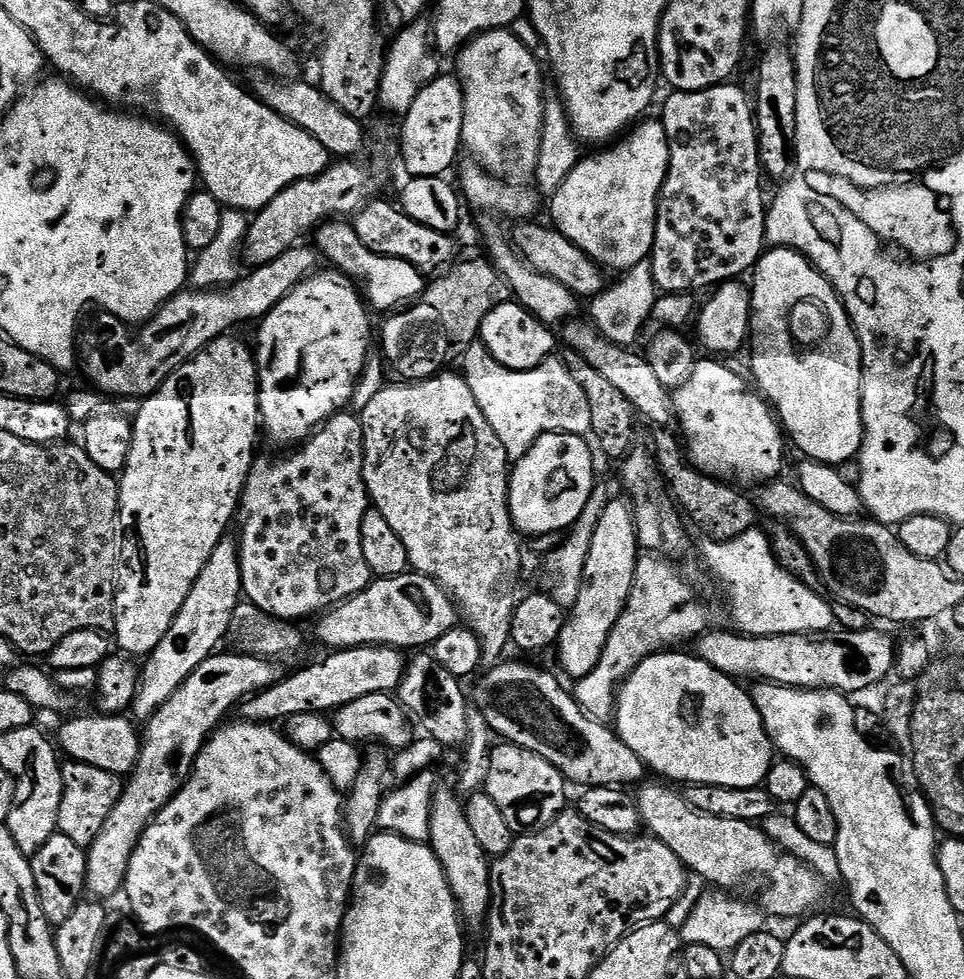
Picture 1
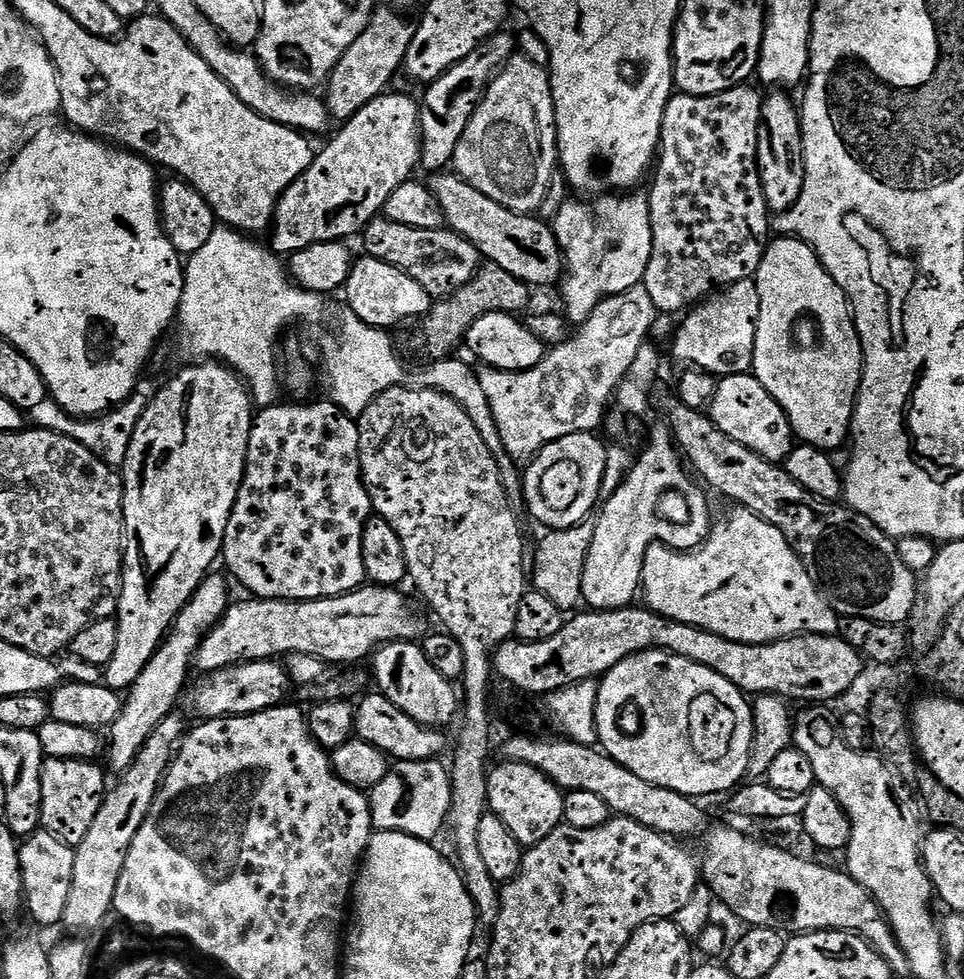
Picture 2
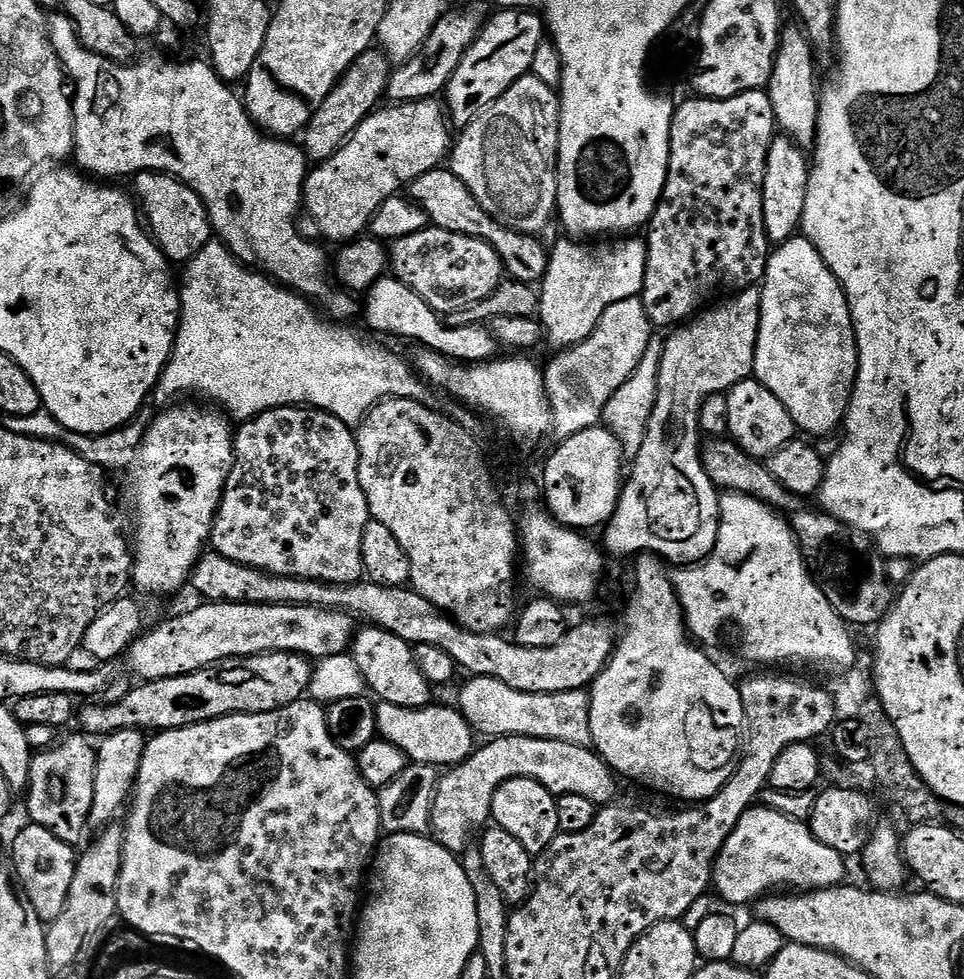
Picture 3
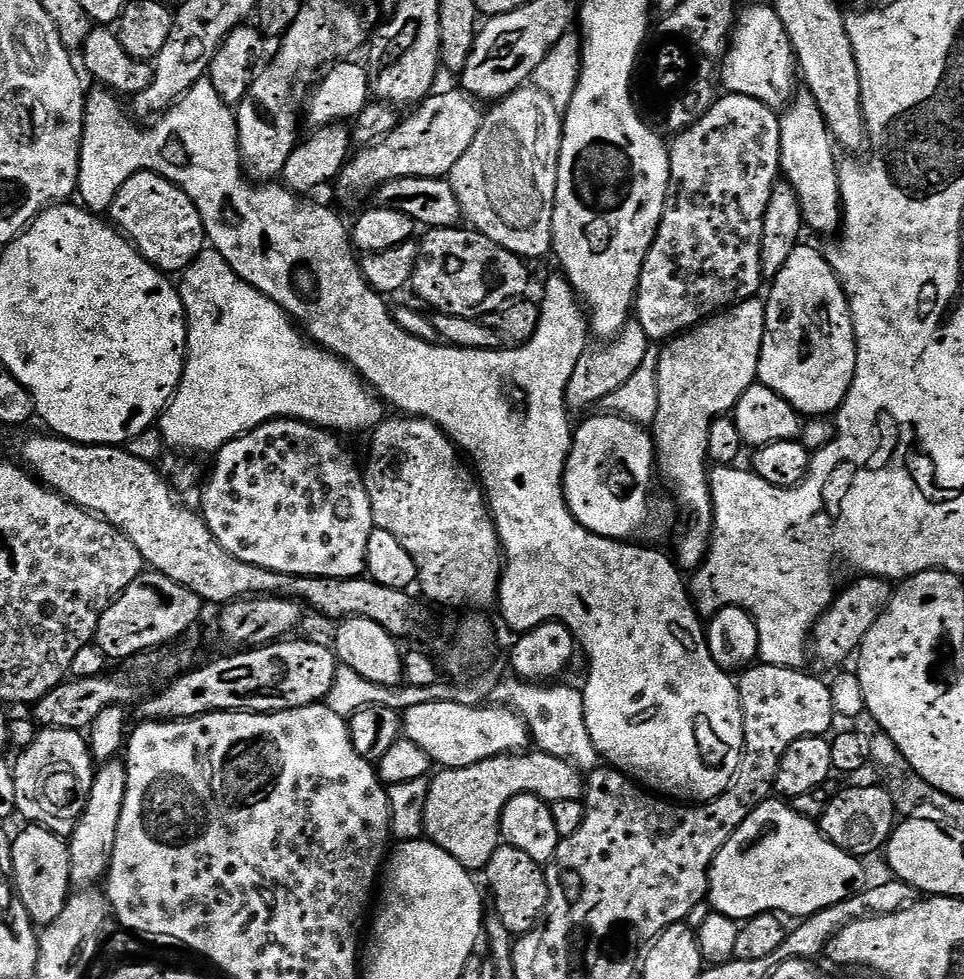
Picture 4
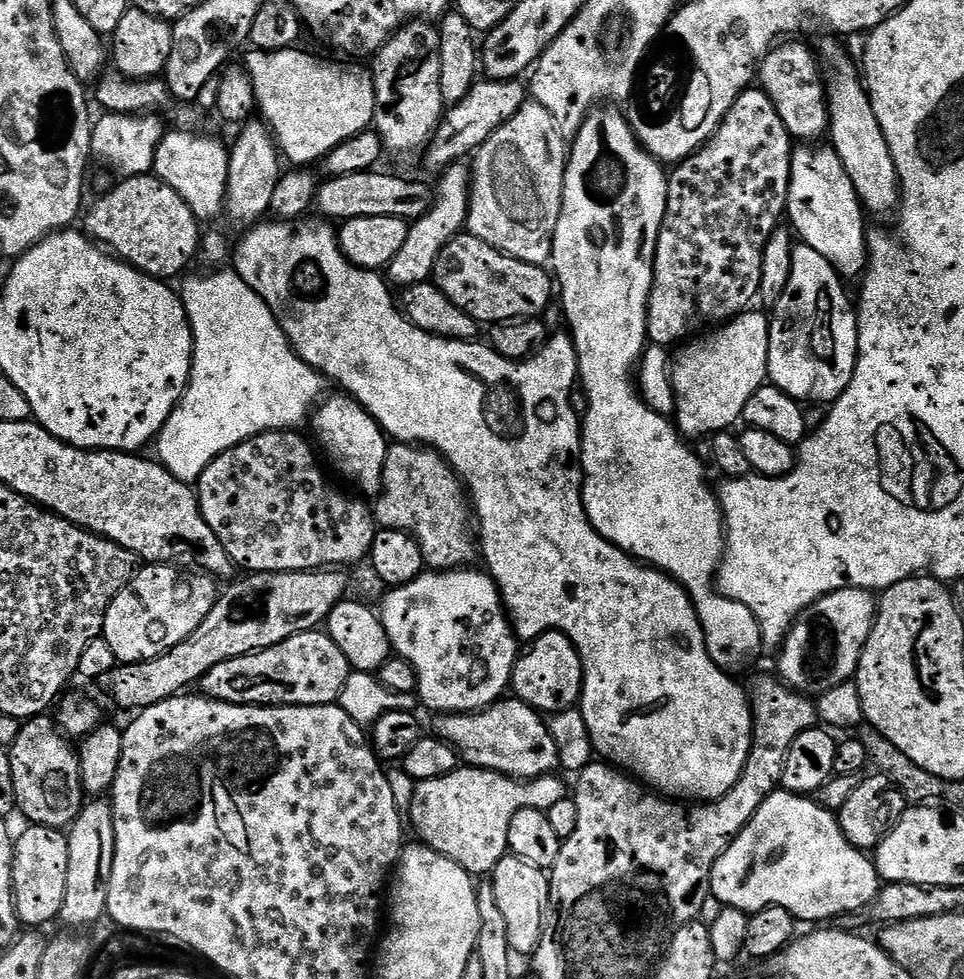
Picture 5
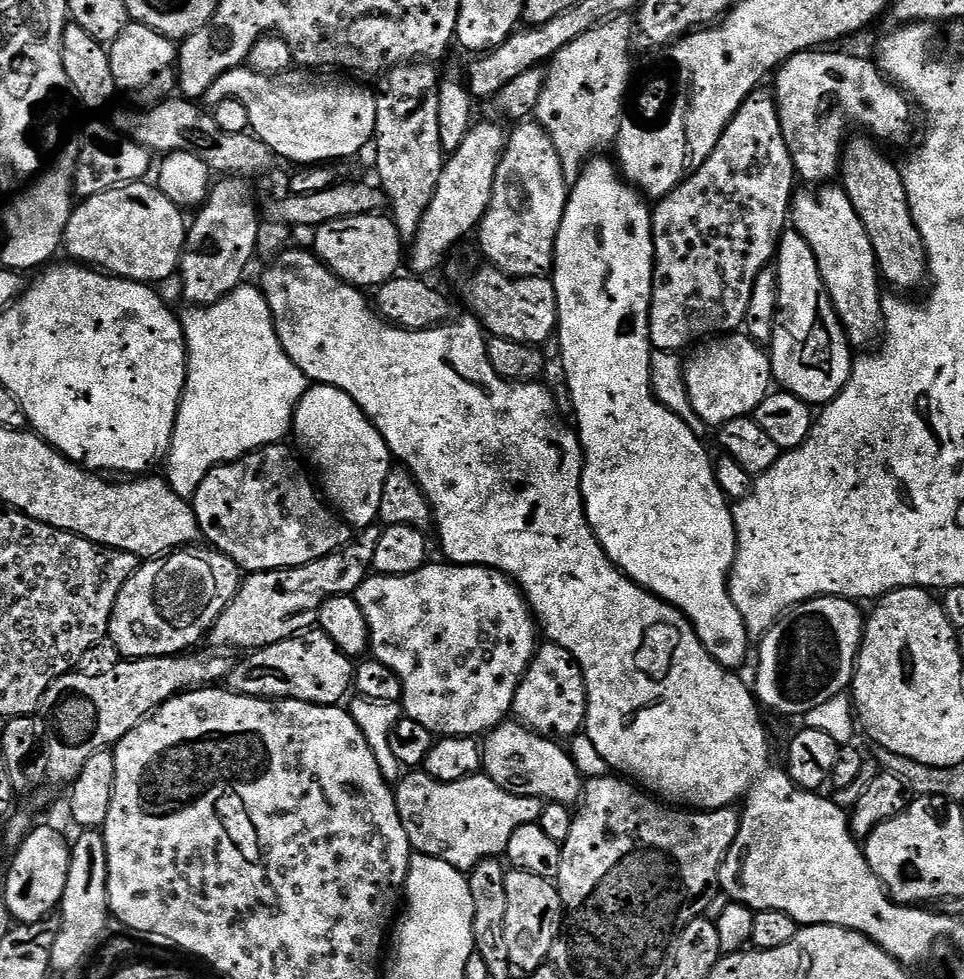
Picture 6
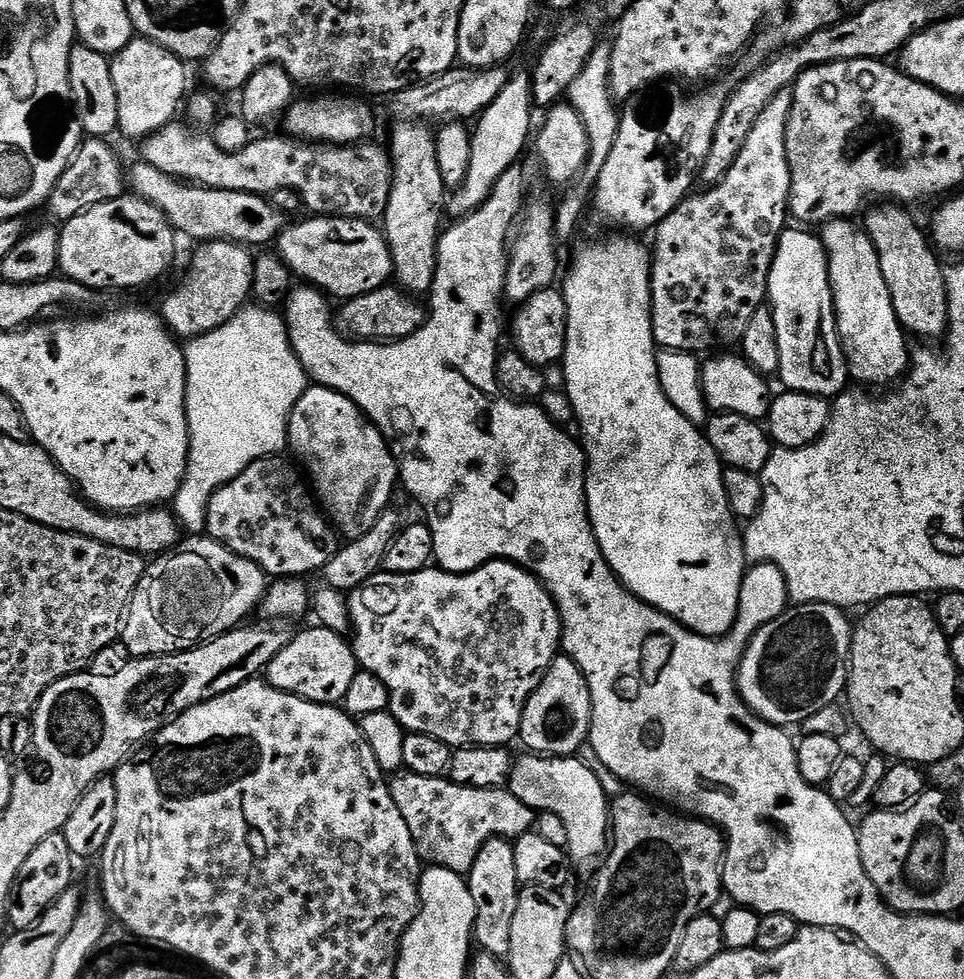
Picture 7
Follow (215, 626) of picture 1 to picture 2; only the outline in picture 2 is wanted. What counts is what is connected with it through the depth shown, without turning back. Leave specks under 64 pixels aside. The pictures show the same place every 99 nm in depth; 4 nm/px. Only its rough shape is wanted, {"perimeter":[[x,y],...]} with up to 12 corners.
{"perimeter":[[205,576],[123,697],[106,744],[122,774],[177,711],[200,643],[228,611]]}

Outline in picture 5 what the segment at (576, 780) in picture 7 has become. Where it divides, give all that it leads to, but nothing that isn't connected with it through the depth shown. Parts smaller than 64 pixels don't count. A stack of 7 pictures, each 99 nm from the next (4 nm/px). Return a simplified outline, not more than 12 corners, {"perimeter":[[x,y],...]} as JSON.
{"perimeter":[[501,698],[435,735],[469,768],[533,780],[560,755],[541,713]]}

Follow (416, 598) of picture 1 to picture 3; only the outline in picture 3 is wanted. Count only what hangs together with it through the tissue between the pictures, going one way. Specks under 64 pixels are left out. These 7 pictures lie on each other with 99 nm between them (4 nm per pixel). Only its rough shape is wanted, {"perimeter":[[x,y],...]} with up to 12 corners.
{"perimeter":[[200,602],[126,653],[140,682],[264,652],[342,656],[331,608]]}

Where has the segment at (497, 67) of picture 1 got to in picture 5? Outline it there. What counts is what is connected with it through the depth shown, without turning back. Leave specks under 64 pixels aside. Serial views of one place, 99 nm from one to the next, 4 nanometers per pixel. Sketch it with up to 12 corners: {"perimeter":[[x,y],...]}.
{"perimeter":[[525,102],[471,161],[467,231],[547,265],[570,148]]}

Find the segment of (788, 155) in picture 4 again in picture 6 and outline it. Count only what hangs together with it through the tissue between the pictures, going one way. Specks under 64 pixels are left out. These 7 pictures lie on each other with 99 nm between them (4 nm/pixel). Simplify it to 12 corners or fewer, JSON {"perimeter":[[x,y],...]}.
{"perimeter":[[843,187],[792,198],[849,342],[882,332],[882,277]]}

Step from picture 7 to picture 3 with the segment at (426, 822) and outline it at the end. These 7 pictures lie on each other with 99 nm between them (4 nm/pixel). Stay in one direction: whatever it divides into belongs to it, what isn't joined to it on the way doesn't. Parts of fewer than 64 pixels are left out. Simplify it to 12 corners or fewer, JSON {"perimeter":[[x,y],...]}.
{"perimeter":[[498,736],[449,767],[431,835],[457,854],[492,820],[494,794],[530,778],[553,796],[617,799],[592,748]]}

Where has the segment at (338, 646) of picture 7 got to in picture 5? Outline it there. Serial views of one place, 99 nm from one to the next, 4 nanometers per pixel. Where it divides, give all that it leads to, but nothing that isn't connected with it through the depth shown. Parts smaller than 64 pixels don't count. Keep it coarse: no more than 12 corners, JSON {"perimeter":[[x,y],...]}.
{"perimeter":[[327,631],[218,662],[227,704],[336,704],[349,675]]}

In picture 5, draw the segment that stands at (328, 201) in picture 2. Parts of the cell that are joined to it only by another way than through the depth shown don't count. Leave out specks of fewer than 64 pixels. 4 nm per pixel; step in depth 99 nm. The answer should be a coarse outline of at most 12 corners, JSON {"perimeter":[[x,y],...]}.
{"perimeter":[[484,78],[426,145],[443,170],[475,153],[526,102],[519,79]]}

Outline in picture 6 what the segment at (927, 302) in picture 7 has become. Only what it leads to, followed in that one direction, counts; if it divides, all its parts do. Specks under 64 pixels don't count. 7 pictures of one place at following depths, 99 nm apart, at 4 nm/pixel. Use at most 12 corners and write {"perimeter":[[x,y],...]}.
{"perimeter":[[860,134],[839,175],[885,285],[925,283],[904,173]]}

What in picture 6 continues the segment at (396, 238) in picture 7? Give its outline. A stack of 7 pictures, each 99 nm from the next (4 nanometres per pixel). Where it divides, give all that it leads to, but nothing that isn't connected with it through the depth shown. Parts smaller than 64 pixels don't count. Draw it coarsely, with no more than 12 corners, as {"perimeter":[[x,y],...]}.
{"perimeter":[[402,64],[375,89],[378,184],[416,235],[446,153],[442,76]]}

